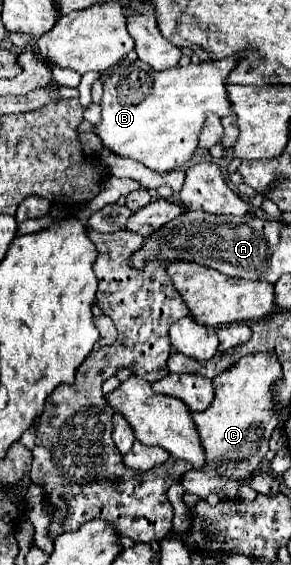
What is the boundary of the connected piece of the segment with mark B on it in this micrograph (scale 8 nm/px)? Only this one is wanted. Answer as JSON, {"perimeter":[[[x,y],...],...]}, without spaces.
{"perimeter":[[[226,57],[218,61],[204,61],[198,65],[174,65],[172,69],[156,71],[148,65],[138,61],[118,63],[104,79],[104,97],[102,97],[102,119],[96,123],[96,135],[100,137],[102,145],[122,157],[132,157],[142,161],[146,167],[154,171],[170,171],[182,167],[190,161],[192,153],[198,147],[200,131],[206,123],[210,113],[218,117],[234,115],[232,103],[226,91],[226,77],[236,69],[236,57]]]}

